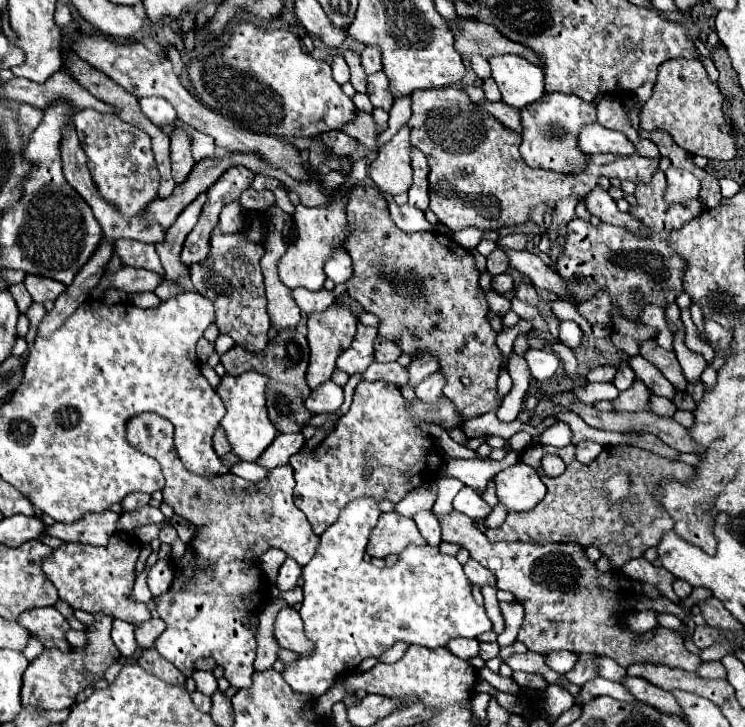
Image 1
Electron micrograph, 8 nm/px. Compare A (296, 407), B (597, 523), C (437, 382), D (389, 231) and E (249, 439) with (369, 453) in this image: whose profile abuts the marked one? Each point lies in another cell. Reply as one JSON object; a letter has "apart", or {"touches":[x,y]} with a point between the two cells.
{"A":"apart","B":"apart","C":{"touches":[427,402]},"D":{"touches":[455,405]},"E":"apart"}

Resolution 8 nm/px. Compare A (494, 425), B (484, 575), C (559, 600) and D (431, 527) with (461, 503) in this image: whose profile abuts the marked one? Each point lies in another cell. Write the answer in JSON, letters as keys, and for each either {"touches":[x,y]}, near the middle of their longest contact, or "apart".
{"A":"apart","B":"apart","C":{"touches":[465,515]},"D":"apart"}

